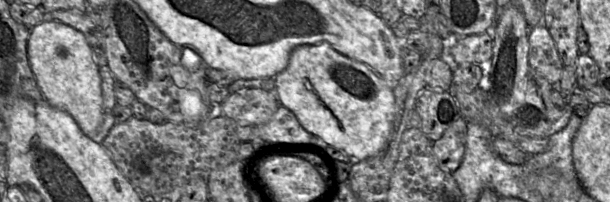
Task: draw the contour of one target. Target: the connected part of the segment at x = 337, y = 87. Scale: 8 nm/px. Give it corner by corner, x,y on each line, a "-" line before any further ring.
328,42
302,45
293,50
288,66
274,80
279,104
289,109
306,131
355,161
373,157
386,147
395,114
393,86
366,64
339,53

